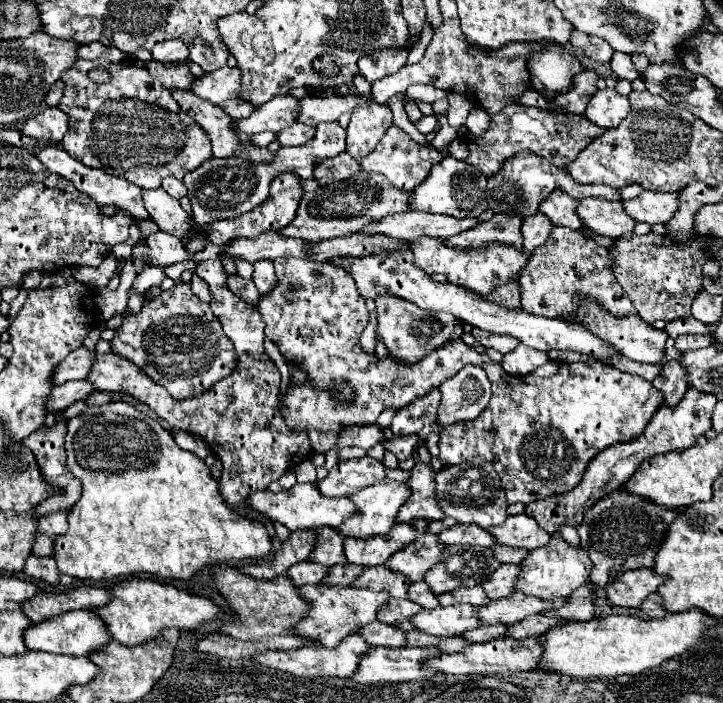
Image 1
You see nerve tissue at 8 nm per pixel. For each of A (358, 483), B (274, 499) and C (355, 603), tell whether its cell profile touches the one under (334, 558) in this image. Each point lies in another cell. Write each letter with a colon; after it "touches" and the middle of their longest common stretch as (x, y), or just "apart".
A: apart
B: touches (327, 526)
C: apart

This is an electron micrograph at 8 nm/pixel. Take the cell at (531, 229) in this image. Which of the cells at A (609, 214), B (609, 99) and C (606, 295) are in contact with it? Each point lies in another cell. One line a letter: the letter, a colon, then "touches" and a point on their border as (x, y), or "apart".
A: apart
B: apart
C: touches (543, 243)

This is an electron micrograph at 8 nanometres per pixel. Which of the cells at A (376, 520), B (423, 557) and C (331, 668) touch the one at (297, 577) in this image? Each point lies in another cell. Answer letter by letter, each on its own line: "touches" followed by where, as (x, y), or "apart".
A: apart
B: apart
C: apart

